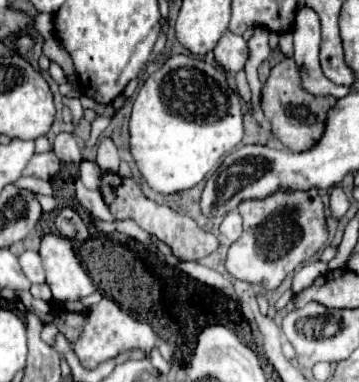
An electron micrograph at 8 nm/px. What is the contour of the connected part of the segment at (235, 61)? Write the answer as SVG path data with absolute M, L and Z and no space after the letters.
M227 31L217 47L213 49L215 53L215 61L225 69L225 71L231 71L231 73L237 73L243 69L247 57L249 57L249 49L247 49L247 43L241 35L235 35L231 31Z

